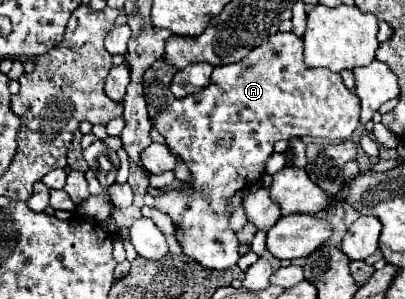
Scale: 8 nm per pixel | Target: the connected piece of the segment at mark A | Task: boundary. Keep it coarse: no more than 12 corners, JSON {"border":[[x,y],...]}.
{"border":[[275,33],[153,127],[193,191],[155,207],[237,265],[227,201],[273,143],[347,139],[359,97]]}

